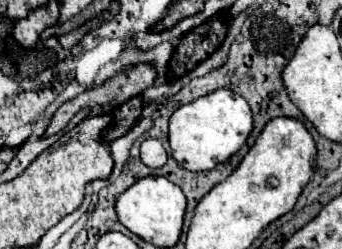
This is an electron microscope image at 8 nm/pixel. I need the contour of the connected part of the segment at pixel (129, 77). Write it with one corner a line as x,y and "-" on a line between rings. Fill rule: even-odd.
147,62
121,70
119,74
109,78
103,86
89,88
83,94
79,94
77,98
59,106
43,136
53,136
53,134
61,132
67,126
67,122
83,108
93,108
95,104
117,106
133,96
139,96
143,90
147,90
149,86
155,84
155,78
157,78
157,70
153,64
147,64

